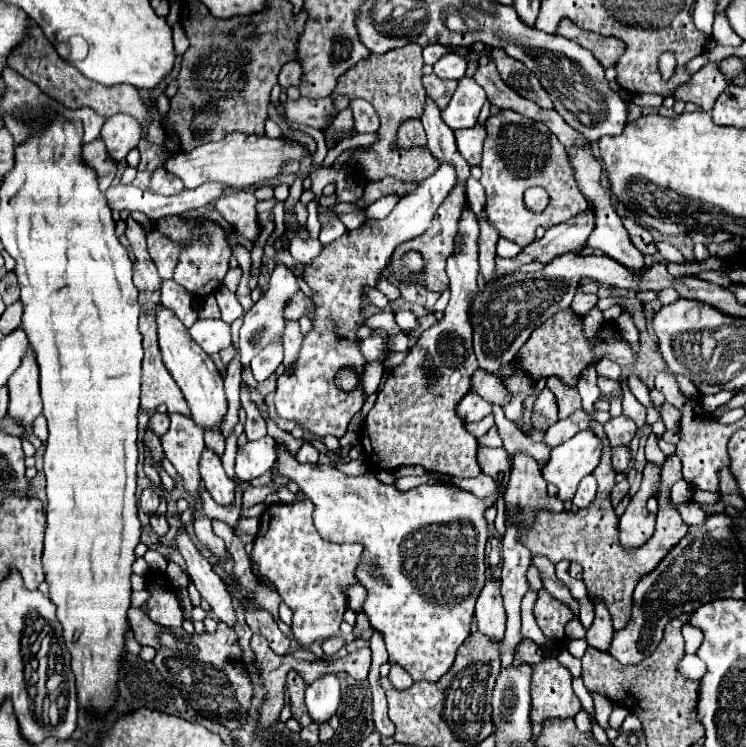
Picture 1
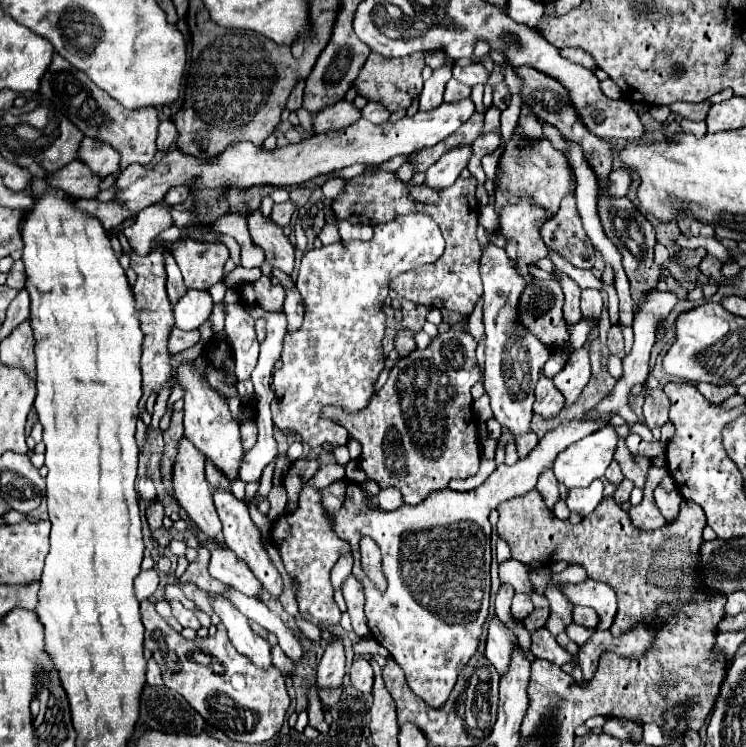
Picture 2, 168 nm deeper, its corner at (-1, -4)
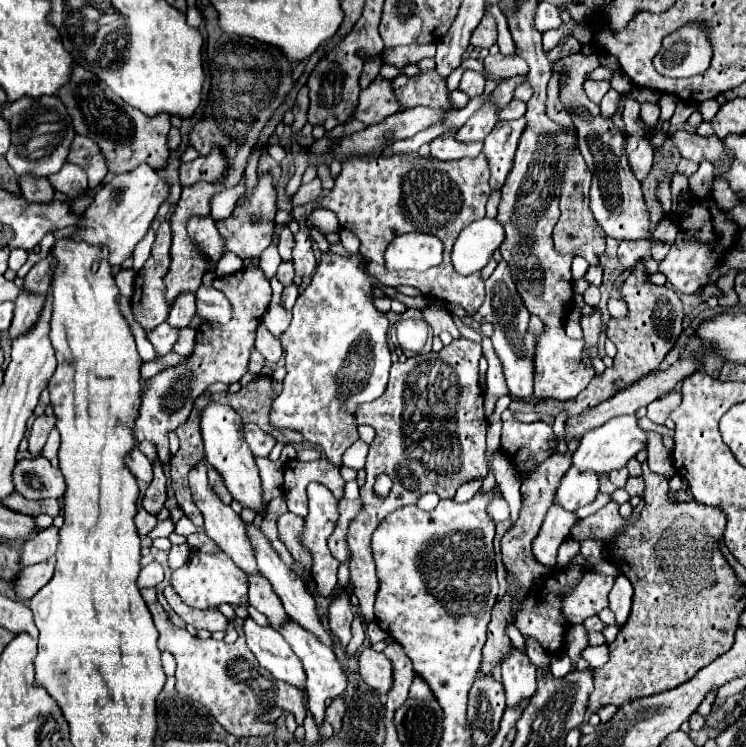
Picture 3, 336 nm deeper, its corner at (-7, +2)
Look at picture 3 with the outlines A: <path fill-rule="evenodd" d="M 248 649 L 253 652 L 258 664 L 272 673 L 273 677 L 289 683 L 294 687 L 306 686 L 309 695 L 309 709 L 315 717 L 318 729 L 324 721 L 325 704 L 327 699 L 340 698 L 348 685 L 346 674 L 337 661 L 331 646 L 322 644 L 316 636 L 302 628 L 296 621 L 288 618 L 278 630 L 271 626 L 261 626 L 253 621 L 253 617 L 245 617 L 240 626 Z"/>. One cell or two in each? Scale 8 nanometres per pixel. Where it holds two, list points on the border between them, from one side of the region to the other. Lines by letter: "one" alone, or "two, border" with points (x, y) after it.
A: two, border (278, 630), (277, 632), (301, 663), (306, 685)

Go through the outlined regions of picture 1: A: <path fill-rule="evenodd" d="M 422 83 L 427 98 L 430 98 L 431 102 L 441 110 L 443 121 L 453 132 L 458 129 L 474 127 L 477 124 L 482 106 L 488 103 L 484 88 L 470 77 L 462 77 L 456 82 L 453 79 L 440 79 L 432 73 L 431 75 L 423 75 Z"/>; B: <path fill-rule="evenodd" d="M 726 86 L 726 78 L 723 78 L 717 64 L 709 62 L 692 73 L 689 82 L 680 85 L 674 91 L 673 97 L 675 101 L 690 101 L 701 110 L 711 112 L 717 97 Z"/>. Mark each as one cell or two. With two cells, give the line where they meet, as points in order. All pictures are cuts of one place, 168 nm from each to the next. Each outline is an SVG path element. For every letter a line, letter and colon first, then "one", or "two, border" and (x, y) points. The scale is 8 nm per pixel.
A: two, border (457, 82), (449, 101), (441, 110)
B: one

